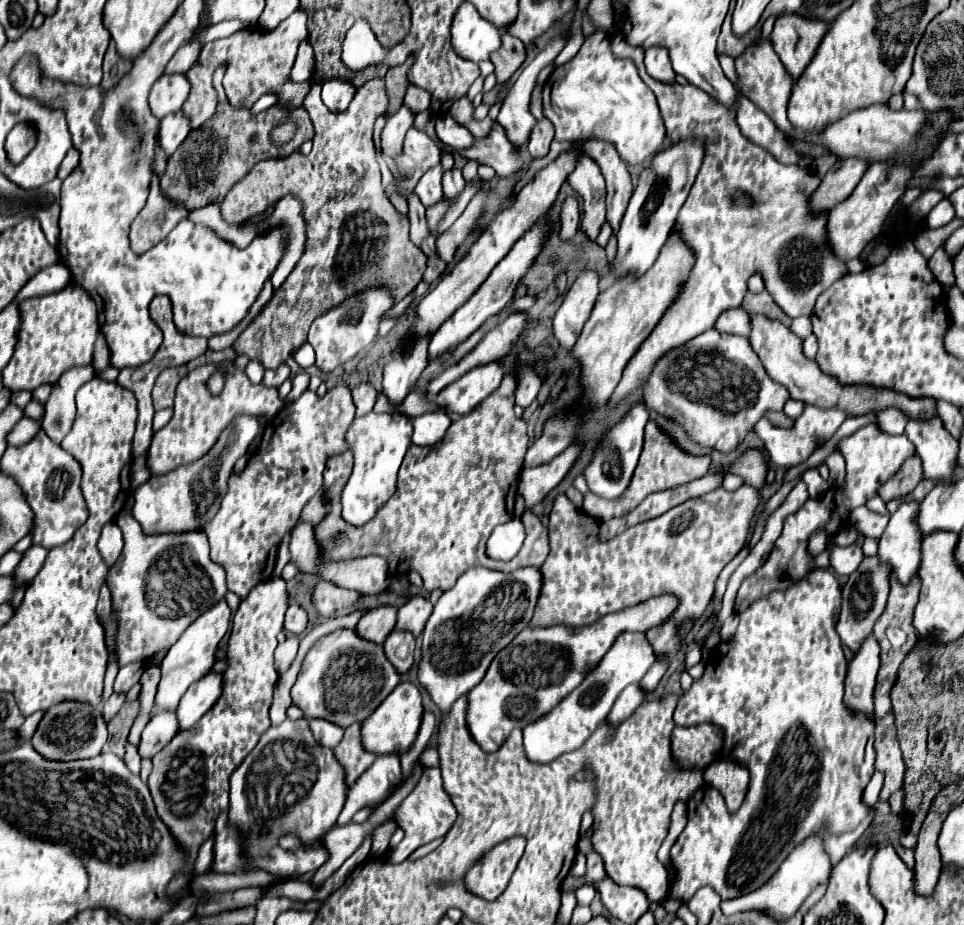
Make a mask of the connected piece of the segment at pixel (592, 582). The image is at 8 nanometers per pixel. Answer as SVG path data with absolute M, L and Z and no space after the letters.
M743 485L733 493L719 487L601 543L597 541L599 521L575 509L565 495L557 495L549 515L551 553L541 567L543 589L529 627L563 623L573 627L593 625L607 613L637 605L661 593L673 593L681 599L677 611L669 621L645 633L655 655L667 655L671 659L681 645L681 639L675 635L677 623L703 615L719 573L743 549L759 503L761 493L751 485Z

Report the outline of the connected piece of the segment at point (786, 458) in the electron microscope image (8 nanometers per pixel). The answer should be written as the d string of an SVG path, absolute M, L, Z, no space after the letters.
M805 405L803 413L795 421L793 429L781 429L781 427L773 425L769 419L763 417L755 425L755 433L763 441L763 447L765 447L765 451L769 453L769 457L771 457L771 461L775 465L779 465L779 467L795 467L799 463L803 463L817 449L817 439L829 439L847 417L849 415L843 409L837 409L837 407L823 409L823 407L815 407L815 405Z

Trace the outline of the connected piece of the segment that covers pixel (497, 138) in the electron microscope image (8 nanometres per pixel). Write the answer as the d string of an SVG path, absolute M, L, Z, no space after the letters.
M493 123L493 129L487 137L479 139L473 147L459 151L459 155L467 161L477 161L479 165L493 167L499 177L511 177L523 167L521 153L517 151L515 155L513 145L509 143L499 123Z

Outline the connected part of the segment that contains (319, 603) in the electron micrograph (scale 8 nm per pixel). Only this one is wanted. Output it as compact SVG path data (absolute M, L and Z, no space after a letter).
M319 581L319 585L315 587L315 593L313 593L313 603L321 615L329 617L329 615L357 603L359 597L361 597L361 593L357 593L357 591L339 589L327 581Z

